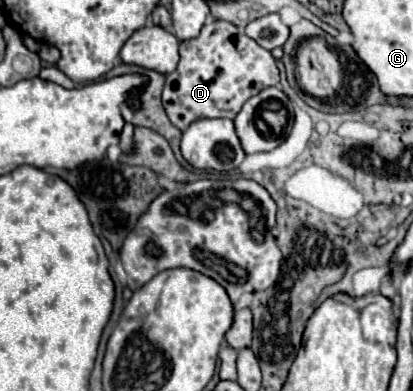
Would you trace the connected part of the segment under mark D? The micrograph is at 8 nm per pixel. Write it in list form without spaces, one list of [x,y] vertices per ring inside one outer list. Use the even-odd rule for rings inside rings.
[[[214,20],[214,22],[206,22],[196,38],[180,42],[180,62],[178,62],[176,70],[166,76],[162,102],[164,102],[170,122],[176,128],[186,130],[192,122],[202,120],[202,118],[234,120],[236,114],[240,112],[242,104],[248,98],[256,96],[260,90],[264,90],[268,86],[278,86],[278,82],[280,82],[280,72],[278,72],[274,56],[268,50],[264,50],[260,44],[256,44],[244,32],[240,32],[234,24],[230,24],[226,20]]]

